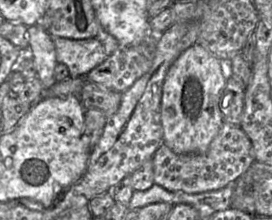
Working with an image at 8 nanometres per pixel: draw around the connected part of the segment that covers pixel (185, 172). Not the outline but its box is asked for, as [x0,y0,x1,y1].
[152,122,255,194]

